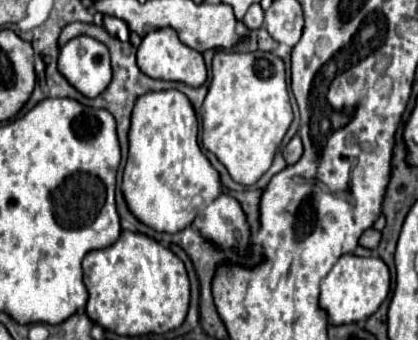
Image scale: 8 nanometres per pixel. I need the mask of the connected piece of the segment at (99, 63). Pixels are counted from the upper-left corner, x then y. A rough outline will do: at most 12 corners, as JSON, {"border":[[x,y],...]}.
{"border":[[80,35],[58,57],[58,71],[86,97],[112,79],[104,43]]}

